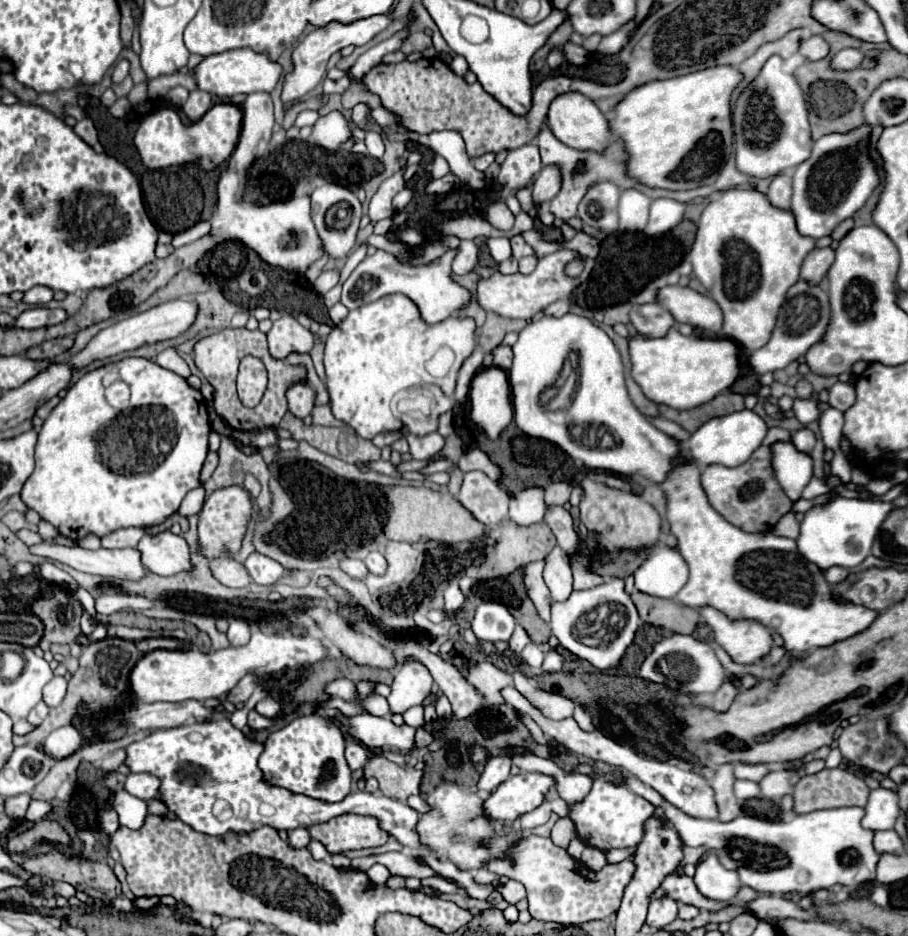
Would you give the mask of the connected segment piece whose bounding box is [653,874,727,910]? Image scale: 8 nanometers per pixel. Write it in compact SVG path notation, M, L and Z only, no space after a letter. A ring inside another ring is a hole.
M673 874L669 880L665 878L663 880L663 884L653 892L653 896L655 898L663 898L663 896L669 896L669 898L673 898L675 902L683 902L683 904L693 904L693 906L697 906L697 908L705 908L705 910L721 910L723 906L727 906L727 904L723 904L723 902L715 902L715 900L709 900L709 898L703 898L701 894L699 894L699 890L695 888L695 884L693 884L693 880L689 878L689 876L685 876L685 874Z

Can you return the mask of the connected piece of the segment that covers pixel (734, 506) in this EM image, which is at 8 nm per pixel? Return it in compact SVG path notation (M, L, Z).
M769 428L763 444L751 454L747 462L737 468L711 464L701 470L701 486L709 498L709 504L731 524L745 532L769 532L783 514L793 508L793 502L787 498L779 482L775 480L771 466L771 444L789 442L791 434L783 428Z

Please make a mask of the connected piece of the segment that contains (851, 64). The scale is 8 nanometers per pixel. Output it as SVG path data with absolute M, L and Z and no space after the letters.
M845 48L831 58L831 68L835 70L855 70L861 66L863 54L855 48Z

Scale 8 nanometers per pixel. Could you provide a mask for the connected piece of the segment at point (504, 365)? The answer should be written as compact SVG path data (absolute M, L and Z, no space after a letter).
M499 344L499 346L495 346L493 350L489 350L489 354L493 356L493 366L497 366L497 368L501 368L501 370L505 370L505 372L511 368L511 358L513 358L511 346Z

